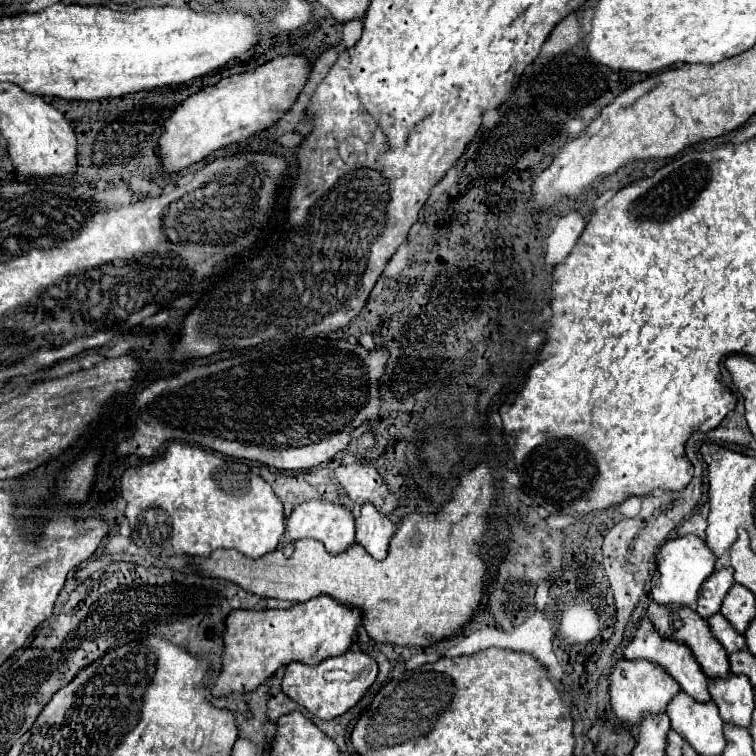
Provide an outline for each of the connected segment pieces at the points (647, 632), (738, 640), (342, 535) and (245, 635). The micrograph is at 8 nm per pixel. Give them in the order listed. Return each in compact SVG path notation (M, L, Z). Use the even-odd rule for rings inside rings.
M648 614L642 616L640 626L638 626L634 638L632 638L630 644L624 648L624 658L628 658L628 660L644 658L644 660L656 662L658 666L662 666L662 668L680 684L680 688L682 688L688 696L692 696L692 698L698 700L698 702L708 702L708 700L710 700L708 678L704 676L700 664L696 664L696 658L692 656L692 650L690 650L688 646L684 646L684 642L674 642L674 640L664 638L664 636L660 638L660 636L656 634L656 628L654 628L654 624L650 622Z
M720 612L714 614L714 616L710 616L710 618L708 618L708 624L710 624L712 634L716 636L716 640L724 646L724 650L726 650L728 654L746 648L744 636L742 636L740 632L736 632L734 626L732 626Z
M308 500L308 502L296 506L292 510L290 518L286 520L282 552L284 552L284 556L292 556L294 542L298 542L302 538L312 538L312 540L322 542L330 554L340 554L354 544L354 532L356 532L354 516L346 506L338 506L338 504L332 504L326 500Z
M316 596L286 610L236 610L224 622L222 670L212 686L212 696L216 698L232 692L252 692L280 666L290 662L316 666L328 656L344 654L356 636L356 628L362 624L362 616L358 610L344 608L330 596Z

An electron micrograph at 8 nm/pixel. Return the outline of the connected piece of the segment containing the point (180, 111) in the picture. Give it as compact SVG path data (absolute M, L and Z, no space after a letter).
M278 56L278 58L258 66L254 70L222 78L218 84L206 86L206 88L198 90L196 94L188 96L164 120L164 130L162 130L160 140L158 140L158 146L160 146L158 158L160 158L160 164L162 164L162 176L168 180L172 174L178 174L180 170L204 160L212 152L222 150L222 148L232 146L232 144L240 144L246 138L254 136L256 132L262 132L262 130L278 124L278 120L284 116L284 112L288 112L292 108L298 94L306 86L308 76L310 76L310 62L304 56Z

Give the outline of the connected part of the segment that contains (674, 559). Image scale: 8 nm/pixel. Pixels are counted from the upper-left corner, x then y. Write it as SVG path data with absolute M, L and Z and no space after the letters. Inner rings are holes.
M694 534L678 536L674 540L668 540L656 554L658 564L658 576L652 582L652 598L658 604L674 604L674 606L690 606L696 608L698 590L702 582L712 574L716 556L706 546L706 542Z

